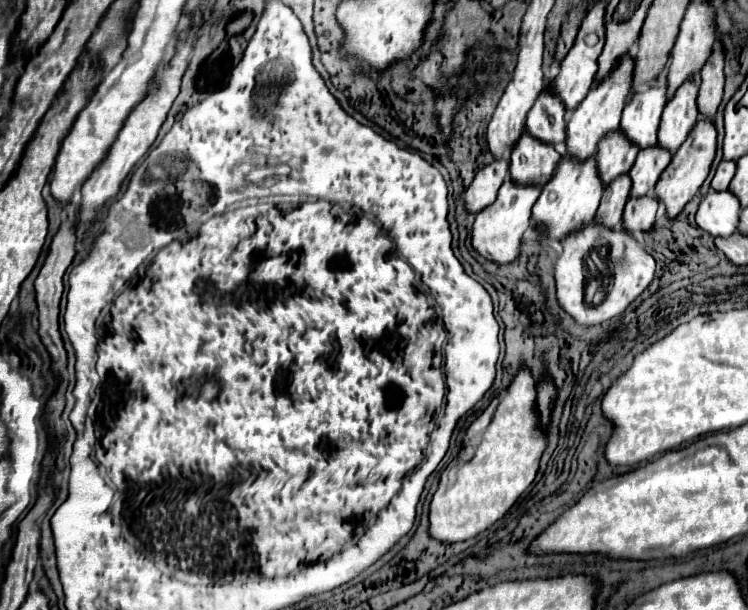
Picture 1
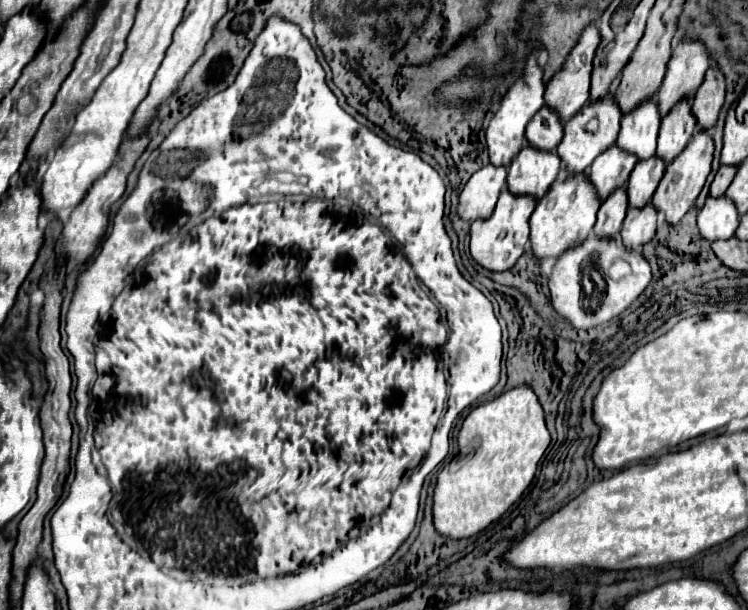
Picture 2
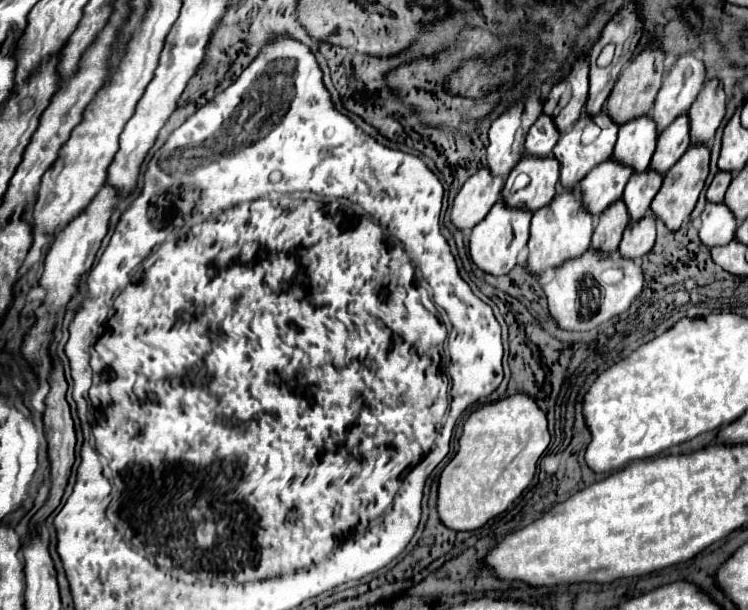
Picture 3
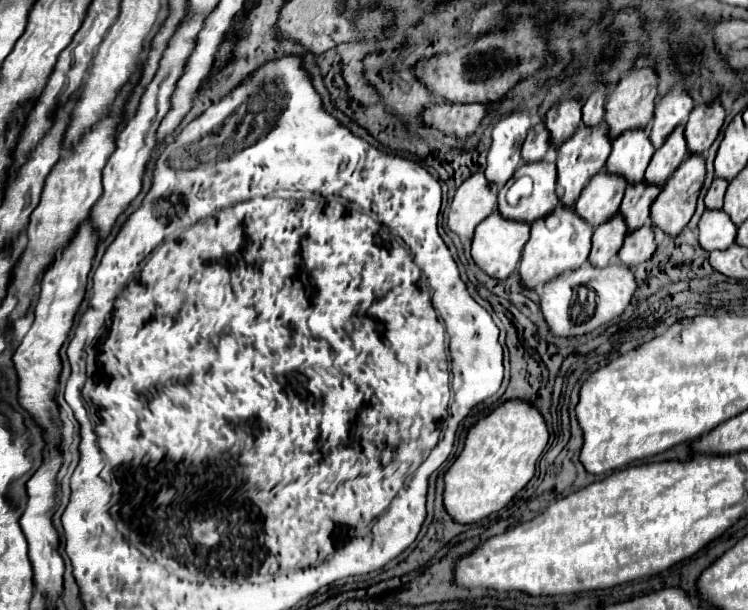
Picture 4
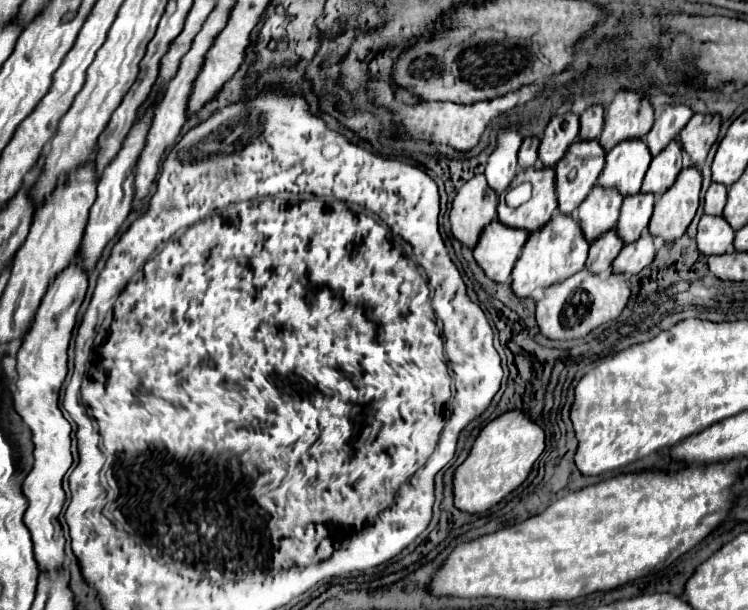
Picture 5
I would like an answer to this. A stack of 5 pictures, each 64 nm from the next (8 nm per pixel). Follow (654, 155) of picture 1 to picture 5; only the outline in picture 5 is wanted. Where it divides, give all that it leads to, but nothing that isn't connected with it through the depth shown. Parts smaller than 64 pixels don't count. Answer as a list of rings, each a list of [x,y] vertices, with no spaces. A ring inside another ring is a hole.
[[[638,192],[638,196],[624,198],[618,218],[618,236],[624,240],[624,244],[638,240],[640,234],[648,228],[654,202],[656,196],[644,192]]]

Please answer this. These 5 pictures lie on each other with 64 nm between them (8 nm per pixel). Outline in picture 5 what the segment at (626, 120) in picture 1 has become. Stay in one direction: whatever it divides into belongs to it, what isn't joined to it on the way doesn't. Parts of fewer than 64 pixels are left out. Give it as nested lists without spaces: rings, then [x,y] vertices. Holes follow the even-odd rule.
[[[644,138],[640,140],[622,140],[606,154],[606,166],[598,178],[598,184],[604,188],[618,188],[622,196],[640,192],[642,178],[648,170],[652,156]]]

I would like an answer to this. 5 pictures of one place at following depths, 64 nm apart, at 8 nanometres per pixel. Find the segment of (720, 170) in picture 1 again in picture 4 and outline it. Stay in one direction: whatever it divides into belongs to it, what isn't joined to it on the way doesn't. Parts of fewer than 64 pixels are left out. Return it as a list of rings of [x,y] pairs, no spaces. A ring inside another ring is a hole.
[[[714,178],[704,202],[706,202],[706,208],[722,208],[722,200],[724,200],[724,192],[726,192],[726,186],[728,182],[724,178]]]

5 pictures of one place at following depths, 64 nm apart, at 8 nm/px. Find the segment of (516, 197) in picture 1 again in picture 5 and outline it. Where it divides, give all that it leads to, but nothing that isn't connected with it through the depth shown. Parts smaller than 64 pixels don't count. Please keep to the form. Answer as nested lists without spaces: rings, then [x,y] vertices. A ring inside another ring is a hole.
[[[492,220],[492,224],[480,232],[480,244],[472,250],[474,258],[490,280],[508,282],[528,236],[530,234],[520,228],[504,228],[504,224]]]

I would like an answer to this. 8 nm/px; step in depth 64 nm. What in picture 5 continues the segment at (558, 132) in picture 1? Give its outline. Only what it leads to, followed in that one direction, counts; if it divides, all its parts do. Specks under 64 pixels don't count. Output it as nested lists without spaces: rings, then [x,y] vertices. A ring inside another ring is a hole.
[[[540,136],[524,138],[522,148],[518,152],[518,162],[522,168],[532,168],[538,162],[538,148],[540,148]]]

